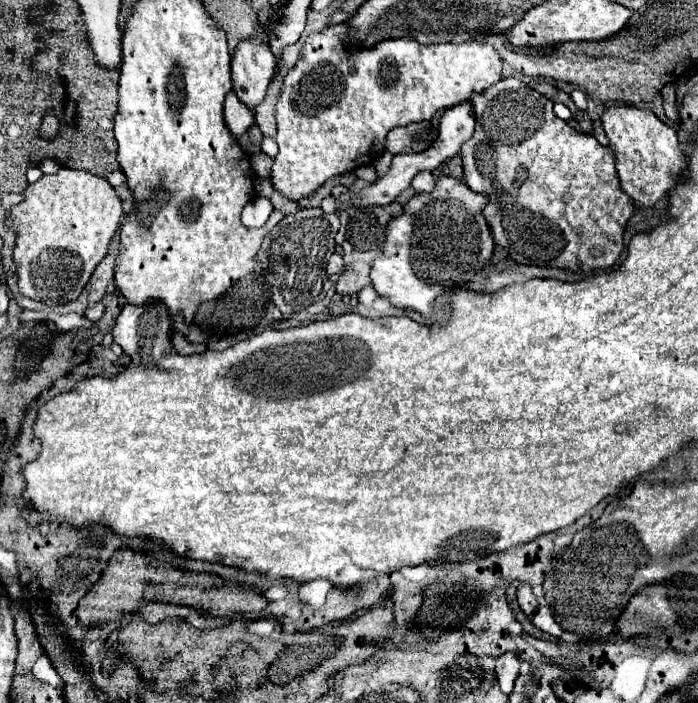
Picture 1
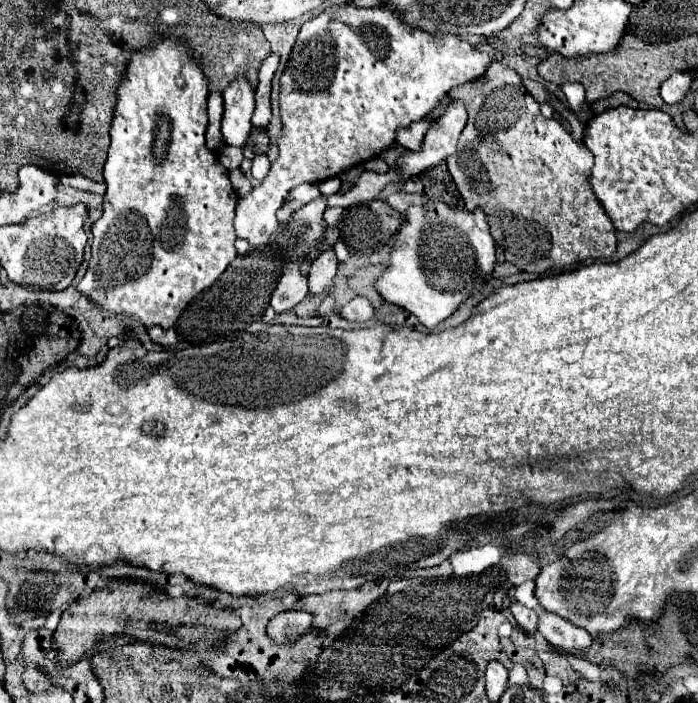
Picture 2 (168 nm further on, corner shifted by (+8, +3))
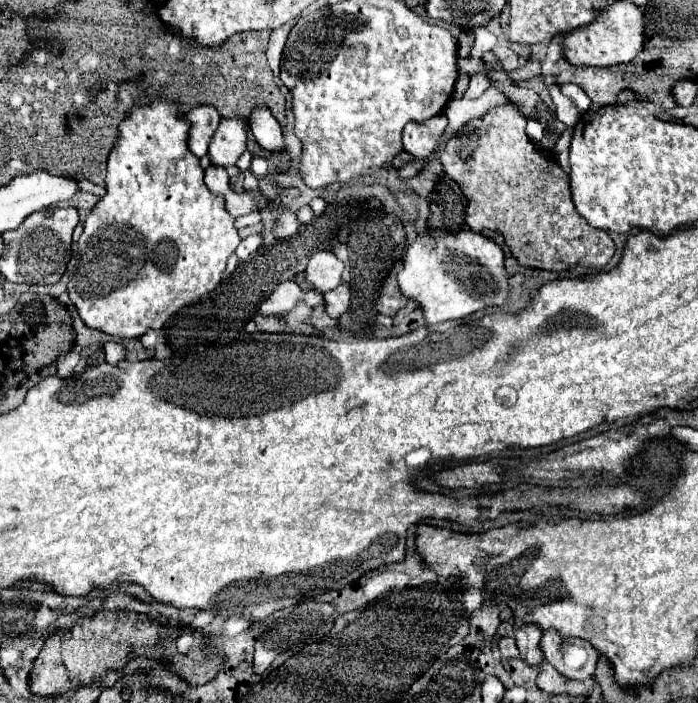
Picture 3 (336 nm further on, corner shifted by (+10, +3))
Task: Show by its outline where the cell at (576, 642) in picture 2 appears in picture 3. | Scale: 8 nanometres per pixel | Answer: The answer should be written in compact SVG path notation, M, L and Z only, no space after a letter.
M553 629L549 633L543 633L541 637L541 651L545 659L567 679L583 681L587 677L593 677L595 665L599 659L599 653L581 639L573 641L561 641Z

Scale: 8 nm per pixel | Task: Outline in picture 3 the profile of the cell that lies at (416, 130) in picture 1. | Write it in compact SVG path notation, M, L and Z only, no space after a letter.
M437 115L423 123L409 123L403 129L403 145L405 151L415 159L427 159L439 145L439 139L447 127L447 117Z

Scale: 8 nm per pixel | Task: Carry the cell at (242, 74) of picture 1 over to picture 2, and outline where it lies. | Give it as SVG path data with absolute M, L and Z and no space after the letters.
M237 75L223 91L225 113L223 113L223 141L227 145L243 147L253 125L251 115L255 109L255 89L245 75Z

